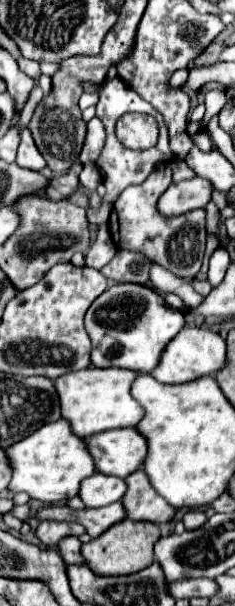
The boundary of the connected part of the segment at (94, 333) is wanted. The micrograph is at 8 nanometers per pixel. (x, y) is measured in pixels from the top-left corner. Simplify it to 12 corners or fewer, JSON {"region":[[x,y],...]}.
{"region":[[148,285],[86,311],[94,367],[152,373],[186,325]]}

